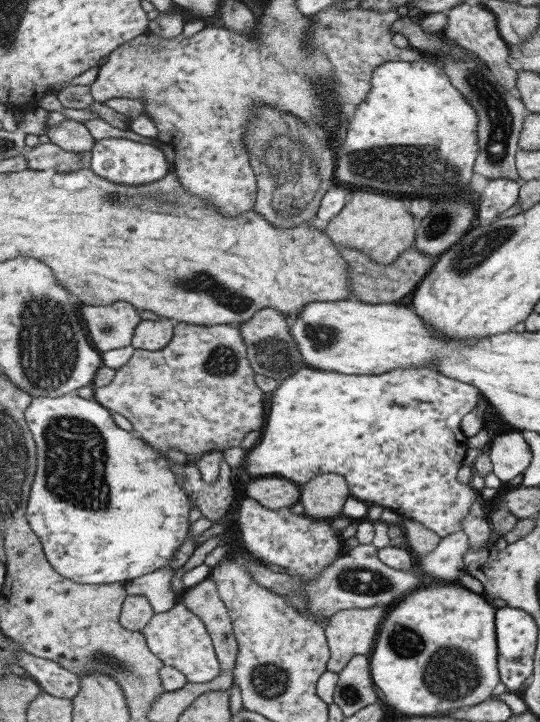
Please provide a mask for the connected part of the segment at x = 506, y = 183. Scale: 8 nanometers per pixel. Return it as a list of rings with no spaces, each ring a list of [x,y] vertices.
[[[508,178],[489,179],[483,188],[483,199],[476,204],[476,216],[489,220],[511,208],[518,199],[520,184]]]

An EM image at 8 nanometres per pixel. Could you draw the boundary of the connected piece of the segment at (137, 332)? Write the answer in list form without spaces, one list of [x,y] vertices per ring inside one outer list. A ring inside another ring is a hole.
[[[165,318],[140,320],[134,328],[130,345],[134,349],[158,351],[170,341],[174,324],[173,319]]]

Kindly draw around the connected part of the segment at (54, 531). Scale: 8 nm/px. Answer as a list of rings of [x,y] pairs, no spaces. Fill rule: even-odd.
[[[67,393],[57,397],[32,397],[27,408],[24,410],[24,421],[31,433],[34,446],[36,447],[36,471],[28,494],[28,503],[25,508],[25,519],[31,530],[38,536],[43,554],[51,568],[63,576],[81,585],[111,584],[128,582],[134,578],[149,574],[151,570],[159,570],[167,566],[174,558],[179,546],[186,538],[189,518],[190,502],[186,492],[176,483],[174,474],[168,467],[166,460],[152,449],[143,439],[134,432],[127,432],[115,426],[112,416],[106,408],[97,401],[81,398],[75,393]]]

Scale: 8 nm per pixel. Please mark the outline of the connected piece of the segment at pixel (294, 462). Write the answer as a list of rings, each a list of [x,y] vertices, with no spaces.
[[[431,361],[421,363],[419,368],[395,368],[384,374],[373,375],[345,375],[335,372],[319,371],[309,369],[308,367],[301,368],[292,376],[283,380],[283,386],[279,384],[273,390],[271,396],[271,404],[269,404],[269,414],[265,420],[265,432],[261,436],[261,442],[249,450],[247,454],[247,464],[243,464],[248,475],[252,478],[277,476],[287,478],[289,481],[298,485],[305,484],[311,480],[313,476],[321,474],[321,472],[335,472],[341,474],[345,479],[349,495],[360,501],[367,501],[374,504],[379,504],[384,508],[394,511],[398,516],[404,519],[411,519],[421,523],[425,528],[432,530],[439,538],[443,538],[448,534],[460,530],[460,520],[469,514],[469,510],[473,499],[479,495],[479,492],[474,490],[470,483],[463,485],[455,480],[455,473],[459,470],[461,461],[465,456],[466,451],[466,436],[461,432],[460,422],[463,416],[471,412],[477,406],[478,400],[481,398],[480,392],[471,384],[465,384],[457,380],[451,380],[445,376],[441,376]]]

